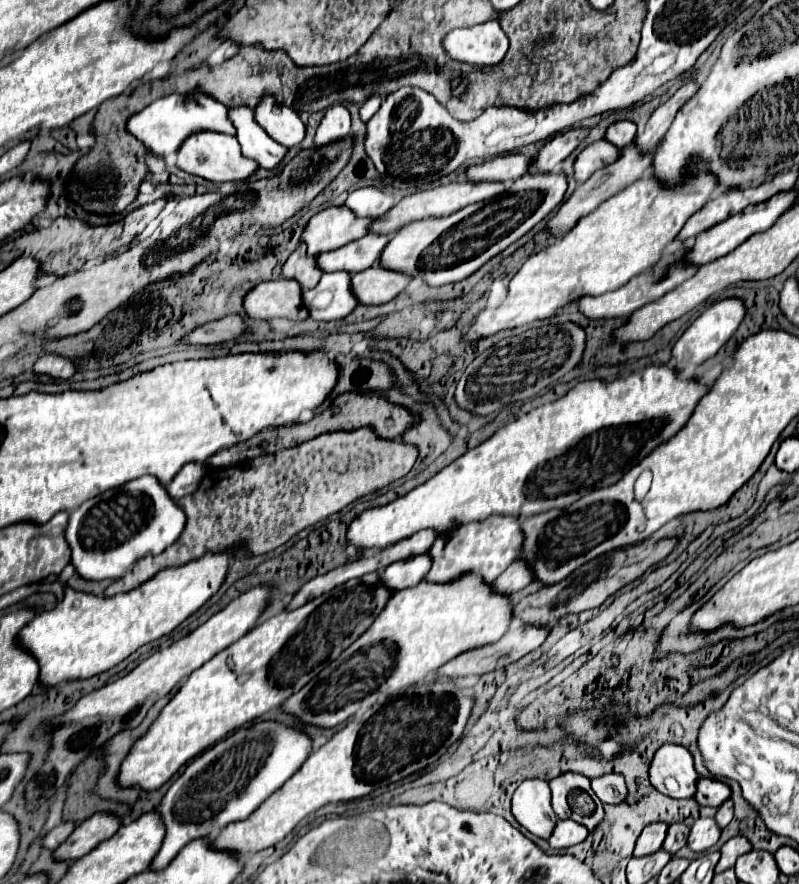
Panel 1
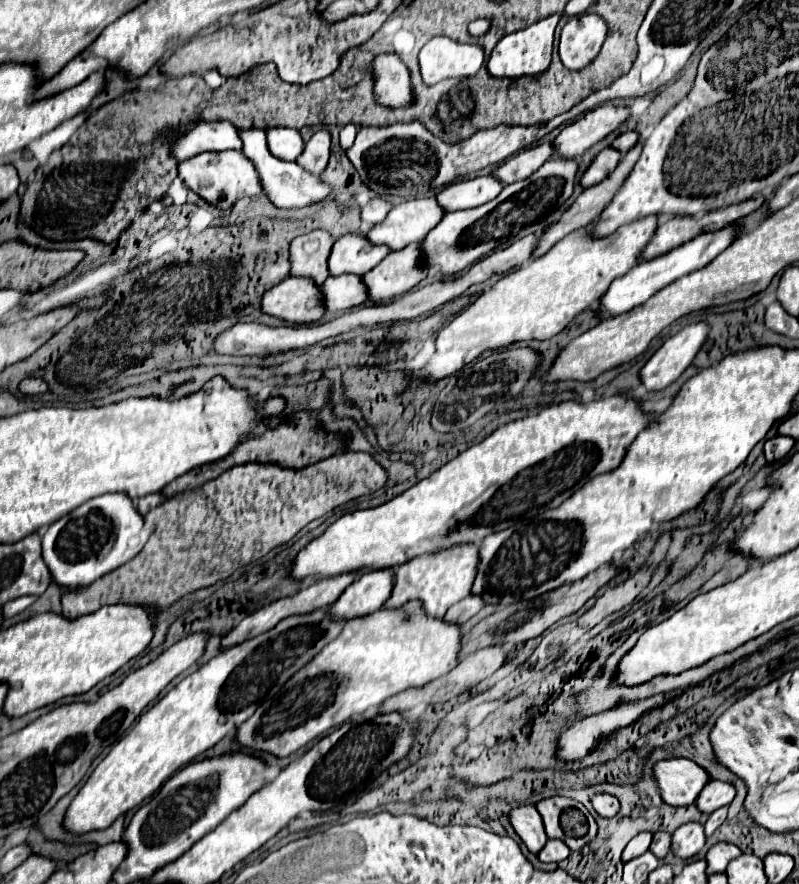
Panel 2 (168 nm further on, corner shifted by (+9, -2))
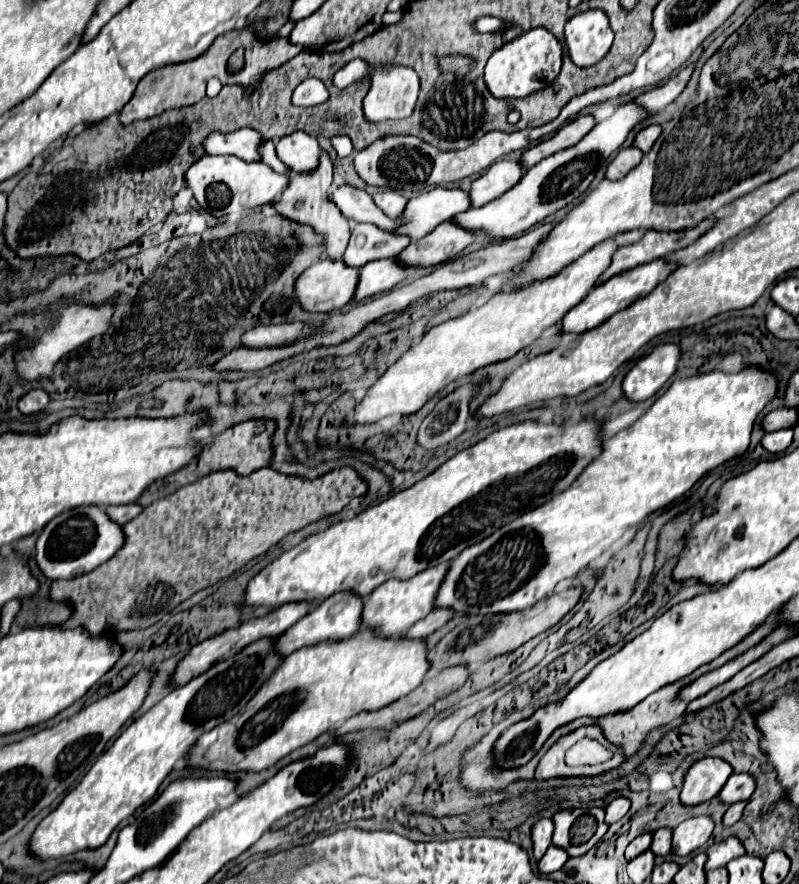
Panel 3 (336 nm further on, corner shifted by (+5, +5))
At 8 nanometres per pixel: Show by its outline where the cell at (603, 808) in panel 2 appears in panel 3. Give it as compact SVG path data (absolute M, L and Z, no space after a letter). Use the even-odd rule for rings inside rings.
M624 797L614 799L614 801L606 807L606 823L612 825L612 823L620 821L620 819L628 813L628 809L630 809L630 801L628 801L628 799L624 799Z

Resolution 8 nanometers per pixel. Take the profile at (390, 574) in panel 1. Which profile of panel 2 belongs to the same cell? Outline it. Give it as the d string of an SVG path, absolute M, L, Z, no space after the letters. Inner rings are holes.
M394 568L384 572L362 572L336 600L332 616L354 618L382 608L394 588Z

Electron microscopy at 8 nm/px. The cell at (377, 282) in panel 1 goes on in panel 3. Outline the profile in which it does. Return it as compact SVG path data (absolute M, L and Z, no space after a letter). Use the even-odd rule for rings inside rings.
M444 221L426 237L412 241L404 253L398 255L398 261L404 261L404 265L410 265L410 269L434 267L458 257L474 241L474 231L468 231L454 221Z

